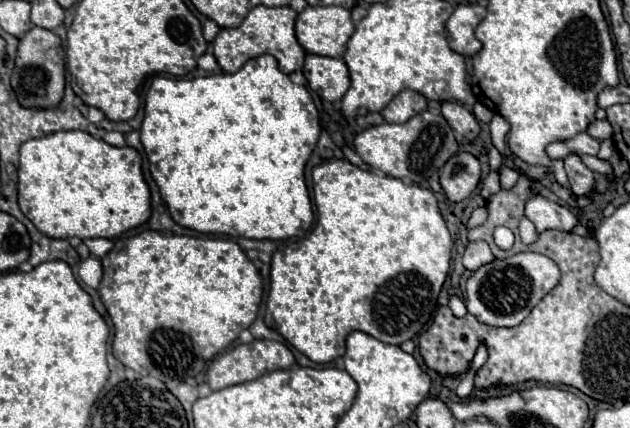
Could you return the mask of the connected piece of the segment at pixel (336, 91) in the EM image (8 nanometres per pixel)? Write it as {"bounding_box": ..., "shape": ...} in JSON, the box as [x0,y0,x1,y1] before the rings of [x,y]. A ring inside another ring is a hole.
{"bounding_box":[302,54,350,102],"shape":[[[308,54],[302,68],[308,86],[328,102],[340,100],[350,88],[348,66],[342,58],[326,58]]]}

